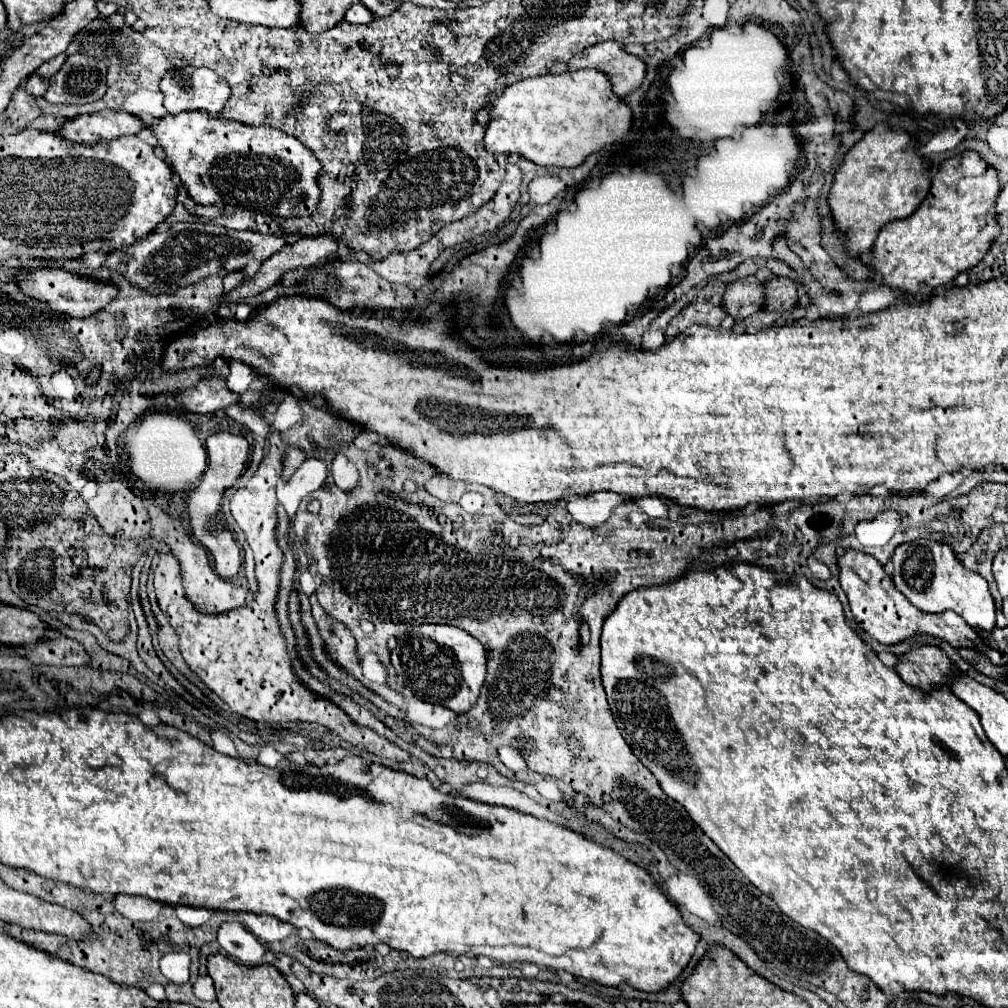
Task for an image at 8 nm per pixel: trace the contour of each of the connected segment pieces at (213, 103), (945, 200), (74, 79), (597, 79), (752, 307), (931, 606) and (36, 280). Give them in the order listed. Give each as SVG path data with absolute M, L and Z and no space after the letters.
M180 67L168 71L162 81L160 81L160 91L164 93L164 107L168 113L180 113L188 109L204 109L212 117L220 117L220 111L224 109L228 97L230 97L230 87L228 83L216 75L212 69L198 69L198 67Z
M972 151L946 159L938 173L932 177L932 187L926 199L920 203L916 213L906 219L892 221L884 225L880 231L876 245L872 247L870 267L874 269L874 277L882 279L890 289L900 289L908 299L928 299L936 287L948 285L962 271L978 265L988 253L992 241L998 237L1000 227L996 223L996 201L998 201L998 175L996 171L980 161L980 157Z
M70 55L58 73L50 77L50 87L44 95L50 103L92 103L106 93L104 61L88 55Z
M566 71L508 85L490 109L484 149L490 153L518 153L544 167L578 167L590 153L622 139L632 125L630 107L612 93L604 73Z
M752 275L740 281L728 283L720 305L738 323L754 315L756 311L760 311L762 301L764 301L764 285Z
M926 539L904 543L892 555L892 563L894 563L896 589L920 611L944 613L950 609L976 629L992 631L996 627L996 605L988 591L986 579L968 571L956 559L950 545L930 543Z
M36 269L36 271L28 271L28 273L20 271L16 279L18 279L20 289L26 295L48 305L52 311L66 313L72 317L90 317L98 309L106 307L110 303L110 299L114 299L114 295L116 295L116 289L110 283L98 283L94 279L84 279L84 277L72 275L64 269Z

